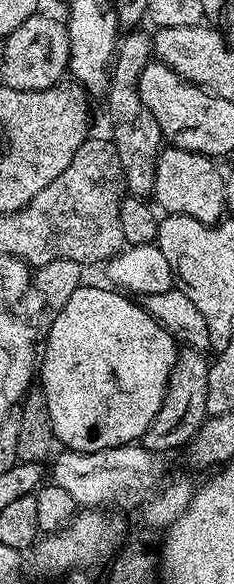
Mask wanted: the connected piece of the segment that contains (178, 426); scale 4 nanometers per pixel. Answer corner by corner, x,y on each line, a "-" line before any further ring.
182,348
177,355
177,365
171,371
167,391
163,395
163,403
159,413
147,427
143,444
146,449
158,455
166,455
172,449
184,450
201,429
202,423
207,420
207,375
210,362
205,361
206,354
200,349

